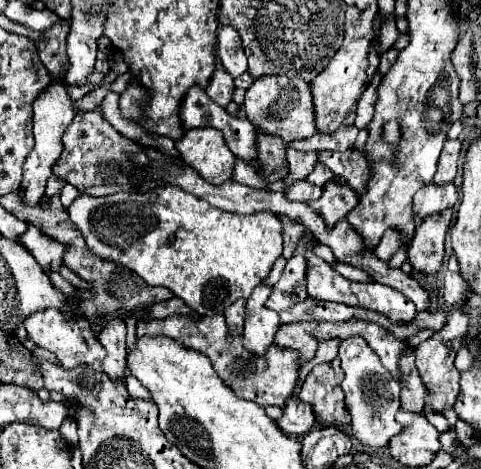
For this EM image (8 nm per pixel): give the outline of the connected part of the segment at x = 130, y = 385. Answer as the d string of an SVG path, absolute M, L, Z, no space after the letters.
M132 376L126 378L126 388L128 388L130 398L136 398L136 400L138 398L150 398L150 392L144 386L140 386L140 382L136 378L132 378Z

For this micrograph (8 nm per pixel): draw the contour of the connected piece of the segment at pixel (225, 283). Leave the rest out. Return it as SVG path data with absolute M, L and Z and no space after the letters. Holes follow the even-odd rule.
M162 186L162 188L154 188L148 192L120 192L120 194L112 194L112 196L104 196L104 198L94 198L88 194L80 194L68 208L68 214L72 218L72 222L80 228L80 232L84 234L86 244L90 246L92 252L96 252L100 258L104 260L112 260L116 264L124 264L126 268L132 268L134 272L138 272L140 278L144 278L144 282L148 286L166 286L174 292L174 296L182 298L186 302L186 306L190 306L194 312L198 312L200 316L214 316L214 314L222 314L232 302L236 302L238 298L248 300L252 290L270 274L274 262L282 256L282 222L280 216L274 212L256 212L256 214L236 214L236 212L224 212L214 208L212 204L208 204L206 200L182 190L180 186ZM168 236L174 236L174 244L168 244Z

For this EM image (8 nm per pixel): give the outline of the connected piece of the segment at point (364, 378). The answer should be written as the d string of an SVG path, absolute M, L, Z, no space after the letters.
M354 336L352 340L344 340L338 350L338 358L342 362L344 380L342 380L342 392L346 396L346 410L352 416L352 436L368 450L376 452L384 448L392 436L398 436L402 432L402 426L394 420L396 412L400 410L400 384L396 384L394 376L382 366L380 358L360 336Z

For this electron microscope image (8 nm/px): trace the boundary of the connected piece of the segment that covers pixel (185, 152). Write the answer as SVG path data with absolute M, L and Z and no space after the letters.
M214 128L186 130L184 140L176 142L176 150L206 182L218 186L232 180L236 158L224 144L222 132L216 132Z

